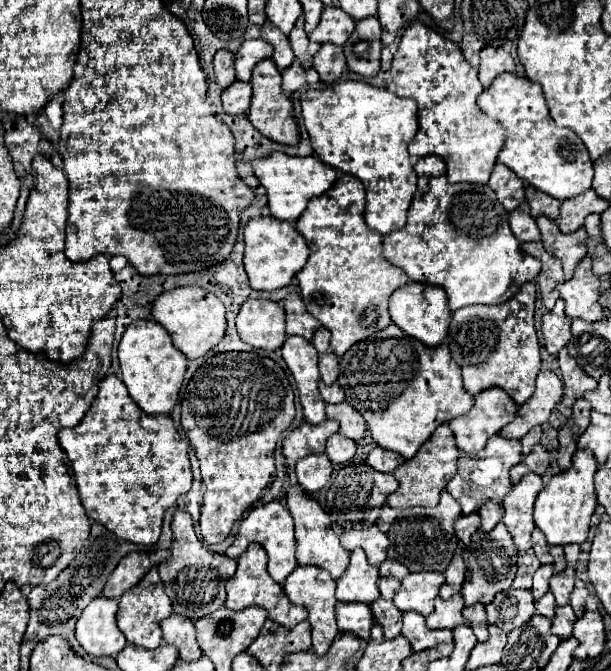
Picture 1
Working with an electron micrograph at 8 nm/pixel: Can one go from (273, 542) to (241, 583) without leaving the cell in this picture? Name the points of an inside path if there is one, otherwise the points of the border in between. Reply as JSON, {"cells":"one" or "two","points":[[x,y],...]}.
{"cells":"two","points":[[237,559],[247,550],[249,545],[253,543],[261,544],[269,558],[267,571],[269,571],[270,576],[278,584],[283,585]]}

